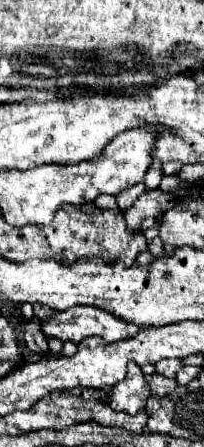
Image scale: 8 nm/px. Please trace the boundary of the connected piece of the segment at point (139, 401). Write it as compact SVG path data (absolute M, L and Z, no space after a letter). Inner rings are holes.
M130 362L126 378L112 388L110 398L106 398L106 402L110 400L112 408L118 412L132 414L132 412L138 412L140 408L144 408L148 396L150 396L150 392L148 392L140 366Z

